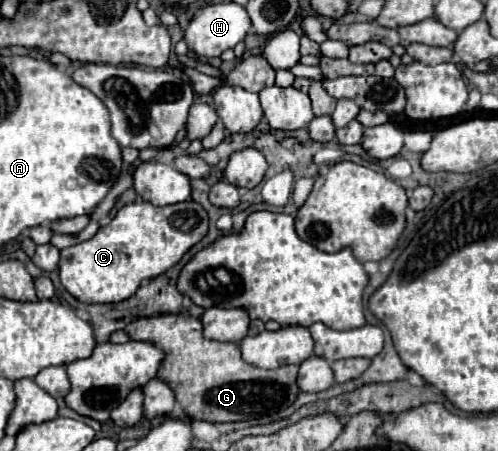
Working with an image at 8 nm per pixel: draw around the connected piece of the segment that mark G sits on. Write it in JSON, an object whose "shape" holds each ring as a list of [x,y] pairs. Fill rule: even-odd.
{"shape":[[[157,314],[149,317],[137,318],[125,326],[125,332],[131,340],[137,342],[151,342],[159,350],[165,352],[165,358],[157,370],[157,378],[163,380],[175,394],[175,400],[183,408],[183,412],[191,420],[209,420],[209,422],[239,422],[261,418],[267,414],[275,414],[287,406],[291,406],[299,394],[297,388],[297,370],[299,366],[281,366],[275,370],[261,370],[247,364],[241,358],[237,344],[233,342],[217,342],[203,338],[203,326],[200,318],[189,314]]]}

